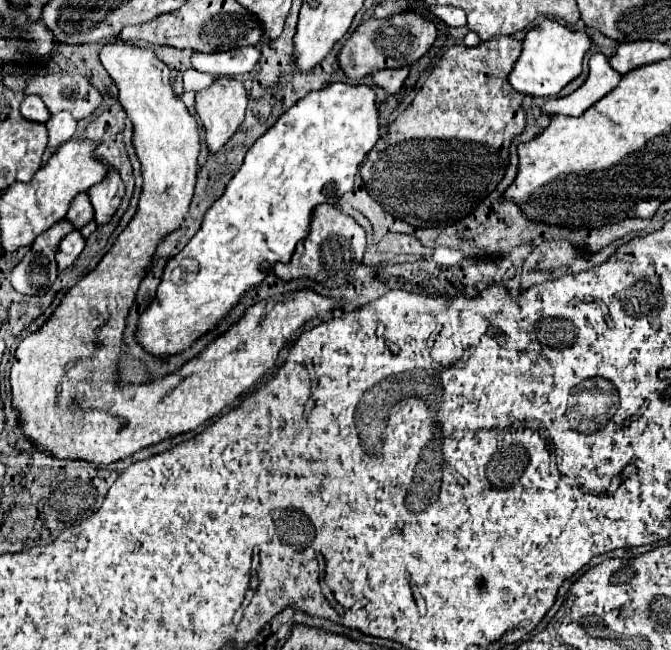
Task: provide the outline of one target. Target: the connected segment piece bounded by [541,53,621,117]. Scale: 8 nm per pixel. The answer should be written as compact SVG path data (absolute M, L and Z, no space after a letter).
M595 53L589 59L587 81L567 97L561 97L555 101L547 99L545 105L541 107L541 111L547 115L559 115L561 113L561 115L579 117L591 105L595 105L599 99L603 99L609 91L613 91L619 81L621 81L621 75L611 69L607 57L603 53Z

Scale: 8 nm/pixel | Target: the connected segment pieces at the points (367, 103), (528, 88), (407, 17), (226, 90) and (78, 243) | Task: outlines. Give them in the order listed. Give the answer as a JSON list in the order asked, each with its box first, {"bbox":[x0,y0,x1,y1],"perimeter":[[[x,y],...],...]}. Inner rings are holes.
[{"bbox":[135,83,379,359],"perimeter":[[[333,83],[299,99],[265,135],[255,141],[255,145],[247,151],[241,169],[227,183],[223,195],[205,213],[201,229],[175,257],[167,261],[161,283],[157,287],[157,297],[139,317],[135,331],[137,343],[153,357],[167,359],[171,355],[183,353],[199,337],[213,331],[235,309],[235,305],[245,299],[251,289],[263,283],[275,263],[291,261],[295,245],[309,233],[309,223],[315,207],[321,203],[337,205],[337,199],[353,189],[355,173],[377,141],[379,123],[375,93],[371,87]],[[183,259],[197,261],[197,273],[181,287],[177,287],[171,281],[171,271],[179,267]]]},{"bbox":[509,19,591,97],"perimeter":[[[543,19],[537,27],[527,31],[523,39],[523,53],[517,59],[509,83],[515,91],[531,97],[555,97],[567,83],[583,71],[583,57],[591,47],[591,35],[583,31],[571,31],[559,21]]]},{"bbox":[337,11,437,79],"perimeter":[[[403,11],[389,19],[371,17],[351,33],[351,37],[341,47],[337,59],[343,73],[349,79],[361,79],[379,69],[399,69],[415,63],[429,51],[435,37],[437,37],[435,25],[413,11]]]},{"bbox":[195,77,247,151],"perimeter":[[[221,77],[211,87],[197,93],[195,109],[205,127],[205,133],[207,133],[205,141],[207,141],[209,151],[219,151],[235,135],[235,131],[245,119],[245,107],[247,107],[247,91],[241,81],[231,79],[231,77]]]},{"bbox":[57,231,85,271],"perimeter":[[[71,231],[59,245],[57,249],[57,263],[59,263],[59,269],[65,271],[67,267],[71,267],[75,263],[75,259],[81,255],[85,247],[85,239],[79,231]]]}]

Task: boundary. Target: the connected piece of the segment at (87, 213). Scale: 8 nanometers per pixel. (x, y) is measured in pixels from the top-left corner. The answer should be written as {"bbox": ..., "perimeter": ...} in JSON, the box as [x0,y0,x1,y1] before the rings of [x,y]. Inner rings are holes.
{"bbox":[67,195,93,229],"perimeter":[[[87,195],[77,197],[77,199],[71,203],[71,209],[69,209],[69,213],[67,213],[67,219],[73,223],[75,229],[81,229],[81,227],[85,227],[87,223],[91,223],[91,219],[93,219],[93,207],[91,207]]]}

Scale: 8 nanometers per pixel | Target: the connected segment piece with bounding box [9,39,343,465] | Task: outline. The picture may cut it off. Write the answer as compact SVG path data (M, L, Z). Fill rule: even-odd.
M113 39L101 47L99 59L105 71L115 81L119 89L119 101L135 127L133 143L143 167L143 191L139 197L137 213L125 227L125 231L117 237L113 247L99 261L99 265L65 293L61 305L53 311L49 321L39 331L21 341L15 353L9 381L11 407L19 413L21 431L41 453L57 459L79 459L95 465L109 465L159 441L193 431L225 407L233 405L245 389L249 389L275 365L279 351L285 347L293 331L297 331L303 323L315 317L315 313L331 311L335 307L341 307L343 303L305 289L259 301L251 305L247 313L227 333L211 341L199 357L185 363L173 375L143 385L119 385L117 363L123 345L121 335L125 329L125 319L135 301L139 283L151 267L151 257L155 255L159 241L163 241L167 233L179 229L183 217L187 215L199 171L197 157L201 151L201 139L197 121L191 117L183 101L173 93L169 67L159 61L153 51L131 45L123 39Z

